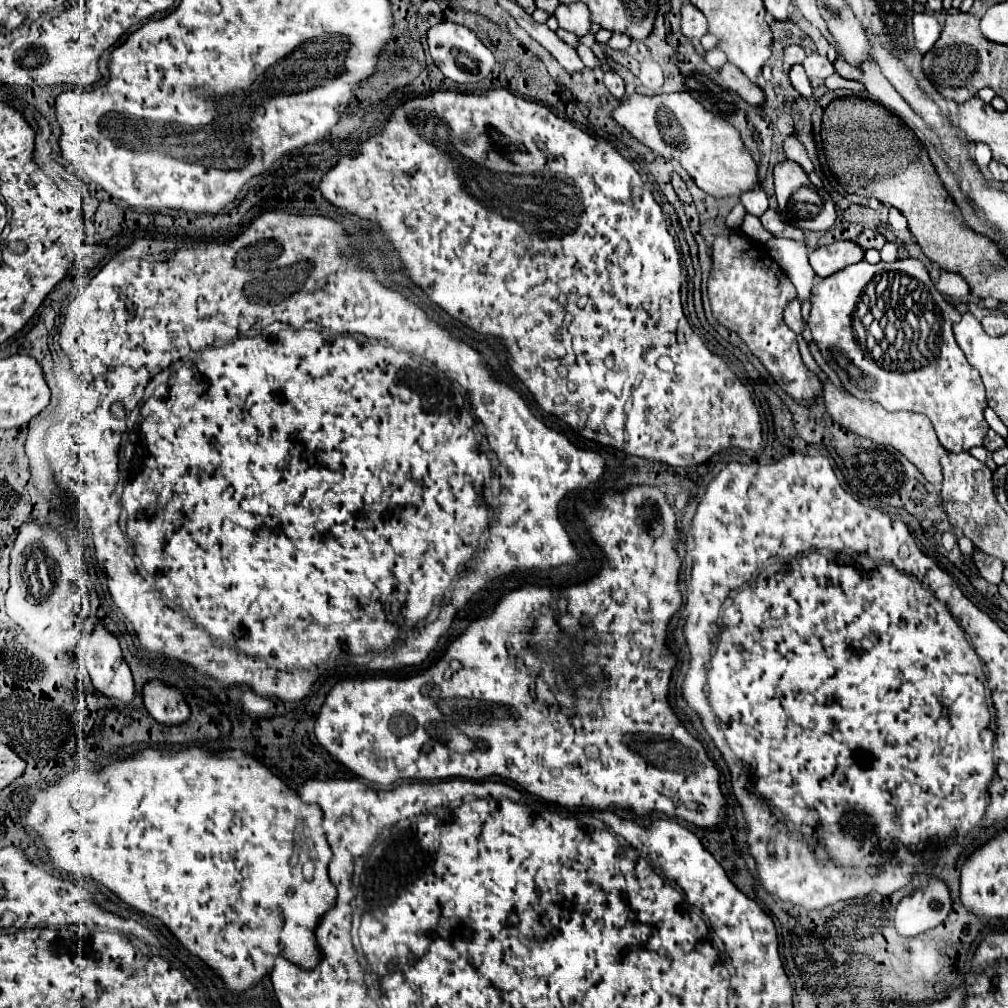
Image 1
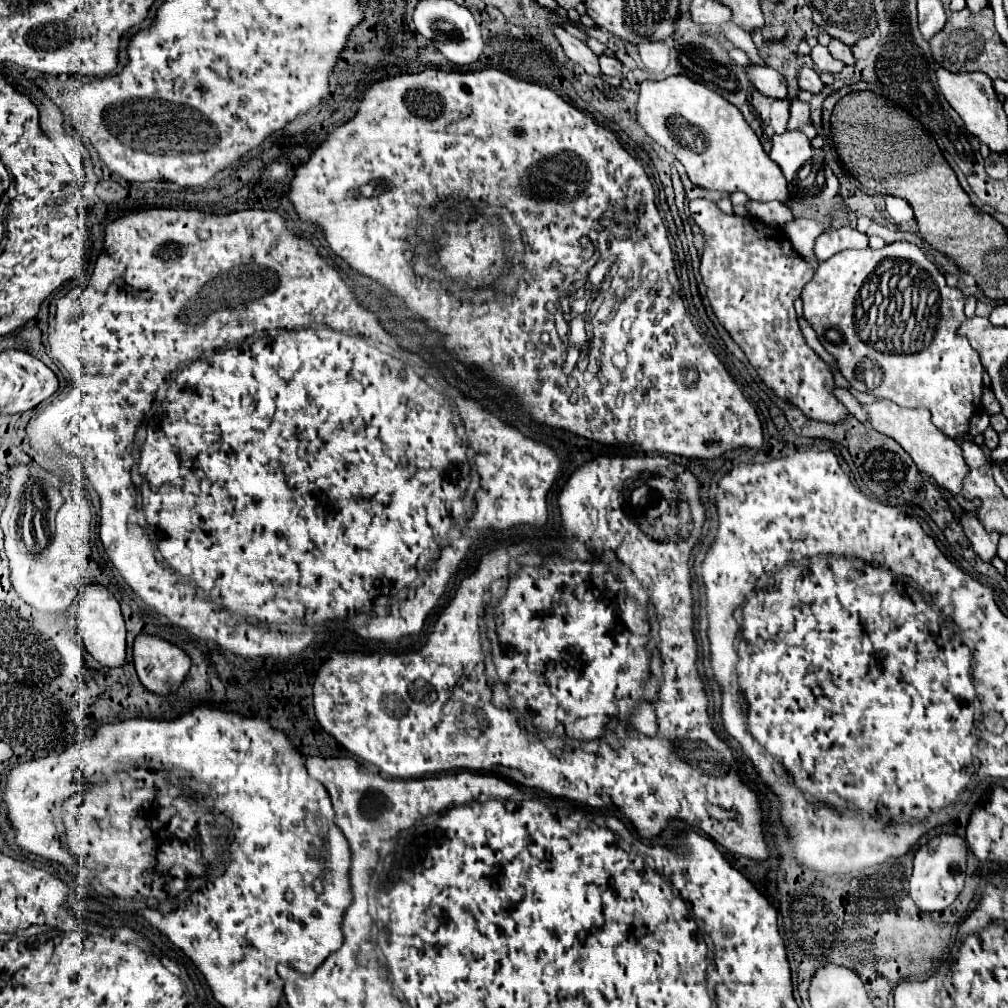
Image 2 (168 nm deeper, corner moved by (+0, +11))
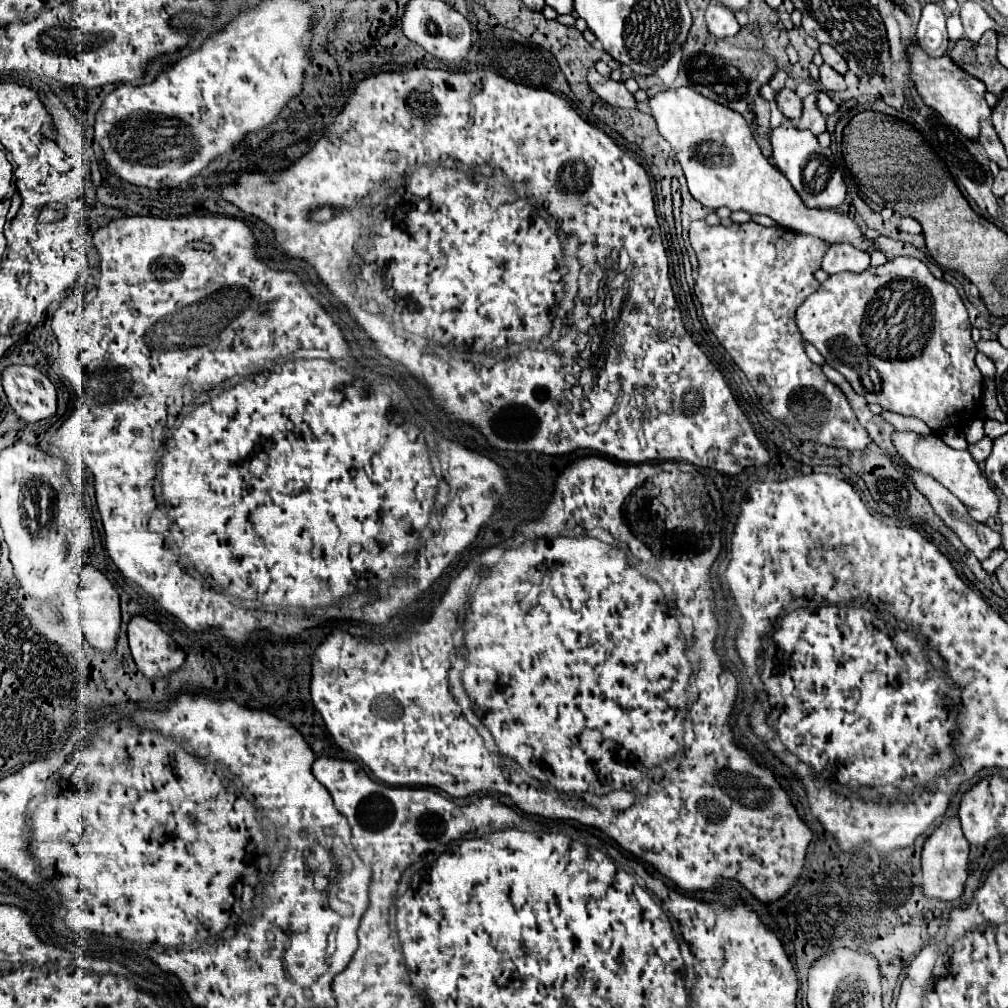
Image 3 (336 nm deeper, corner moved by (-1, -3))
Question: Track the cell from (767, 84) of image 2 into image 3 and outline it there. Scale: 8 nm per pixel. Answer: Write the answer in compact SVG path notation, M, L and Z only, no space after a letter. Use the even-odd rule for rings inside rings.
M783 88L781 92L777 92L775 94L775 104L777 104L777 108L789 118L789 120L799 120L799 116L801 116L801 100L795 96L795 92L793 90L789 90L789 88Z

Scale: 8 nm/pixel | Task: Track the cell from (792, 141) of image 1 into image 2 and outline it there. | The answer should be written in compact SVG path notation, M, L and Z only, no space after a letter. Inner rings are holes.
M792 100L788 130L802 130L810 140L816 136L814 124L812 124L812 120L810 120L810 106L808 106L806 102L802 102L802 100Z

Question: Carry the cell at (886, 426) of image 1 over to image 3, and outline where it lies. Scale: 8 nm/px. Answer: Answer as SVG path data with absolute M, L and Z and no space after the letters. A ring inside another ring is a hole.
M895 430L891 436L895 450L899 452L899 456L911 466L917 468L919 472L929 474L931 478L935 478L939 484L943 484L945 488L949 488L951 494L955 494L967 508L971 518L975 518L977 522L985 522L989 516L993 516L999 508L999 498L995 496L993 488L989 486L987 478L981 474L977 462L973 460L973 456L965 450L953 450L949 448L937 434L915 434L915 432L899 432Z

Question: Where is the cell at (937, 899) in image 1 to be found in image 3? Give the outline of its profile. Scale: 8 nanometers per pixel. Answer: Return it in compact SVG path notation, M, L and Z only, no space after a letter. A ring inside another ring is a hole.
M949 818L925 840L923 854L921 854L921 872L923 872L921 890L923 890L923 896L929 900L941 900L941 902L959 900L965 892L967 868L969 868L969 842L961 832L959 818Z

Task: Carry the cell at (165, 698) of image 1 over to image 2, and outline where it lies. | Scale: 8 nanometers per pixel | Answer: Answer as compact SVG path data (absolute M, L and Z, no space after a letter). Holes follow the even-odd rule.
M140 634L134 640L134 666L140 682L150 692L168 694L184 682L190 670L190 658L164 638Z

